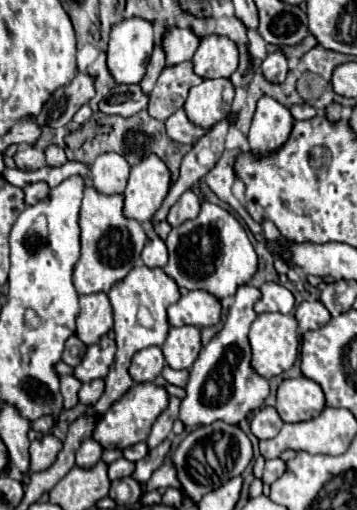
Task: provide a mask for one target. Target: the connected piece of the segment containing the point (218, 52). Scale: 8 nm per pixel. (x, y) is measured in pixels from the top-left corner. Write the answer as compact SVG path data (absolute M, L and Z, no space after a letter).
M208 35L194 53L194 73L206 79L230 77L238 69L238 47L224 35Z

